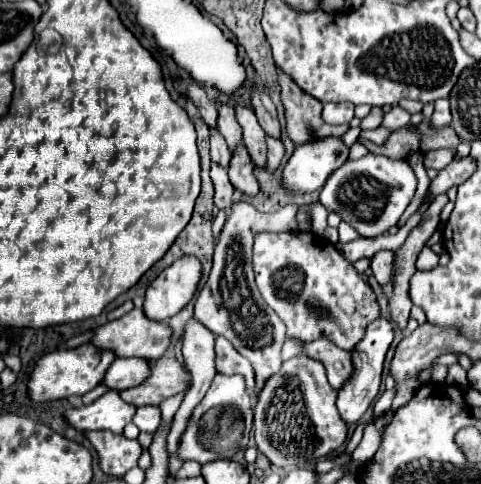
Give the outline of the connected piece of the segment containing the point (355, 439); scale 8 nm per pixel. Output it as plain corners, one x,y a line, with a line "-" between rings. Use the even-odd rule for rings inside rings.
358,423
358,427
354,429
354,433
352,433
352,437
350,437
350,441
348,441
344,453
350,455
350,453
358,447
358,443
360,443
360,439
362,439
362,435
364,435
364,427
366,427
366,423

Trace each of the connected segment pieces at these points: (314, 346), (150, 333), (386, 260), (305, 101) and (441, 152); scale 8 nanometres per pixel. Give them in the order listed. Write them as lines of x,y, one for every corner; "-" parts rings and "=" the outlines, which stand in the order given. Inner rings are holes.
318,339
318,341
306,343
304,353
308,357
314,357
324,363
326,373
328,373
328,381
334,389
342,389
344,381
348,381
348,377
352,377
352,373
354,373
352,351
344,351
328,339
=
132,309
124,317
98,327
94,331
92,343
100,349
112,349
116,353
116,357
144,357
144,359
154,361
168,351
170,339
172,339
172,327
166,321
162,321
162,323
152,321
144,315
142,309
-
120,351
124,351
124,353
120,353
=
378,251
370,259
370,269
372,269
374,277
378,279
378,283
382,287
386,287
392,279
392,263
394,263
394,253
392,251
=
278,73
282,87
282,105
286,117
286,133
294,145
304,145
324,137
340,137
348,131
348,125
328,125
322,119
322,103
304,93
286,73
=
432,149
424,153
424,167
426,169
444,169
448,163
452,163
452,153
448,149

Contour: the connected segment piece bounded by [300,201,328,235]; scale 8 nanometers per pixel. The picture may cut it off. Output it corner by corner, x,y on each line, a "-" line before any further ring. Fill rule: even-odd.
318,201
312,203
312,205
300,207
300,211
306,211
306,213
312,215
312,231
314,231
316,235
322,235
324,229
326,229
326,217
328,217
328,211
326,211

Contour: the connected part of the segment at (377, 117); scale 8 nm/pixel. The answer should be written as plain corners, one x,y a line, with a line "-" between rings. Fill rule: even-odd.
372,107
372,111
362,119
360,129
376,129
382,123
382,109
380,107

